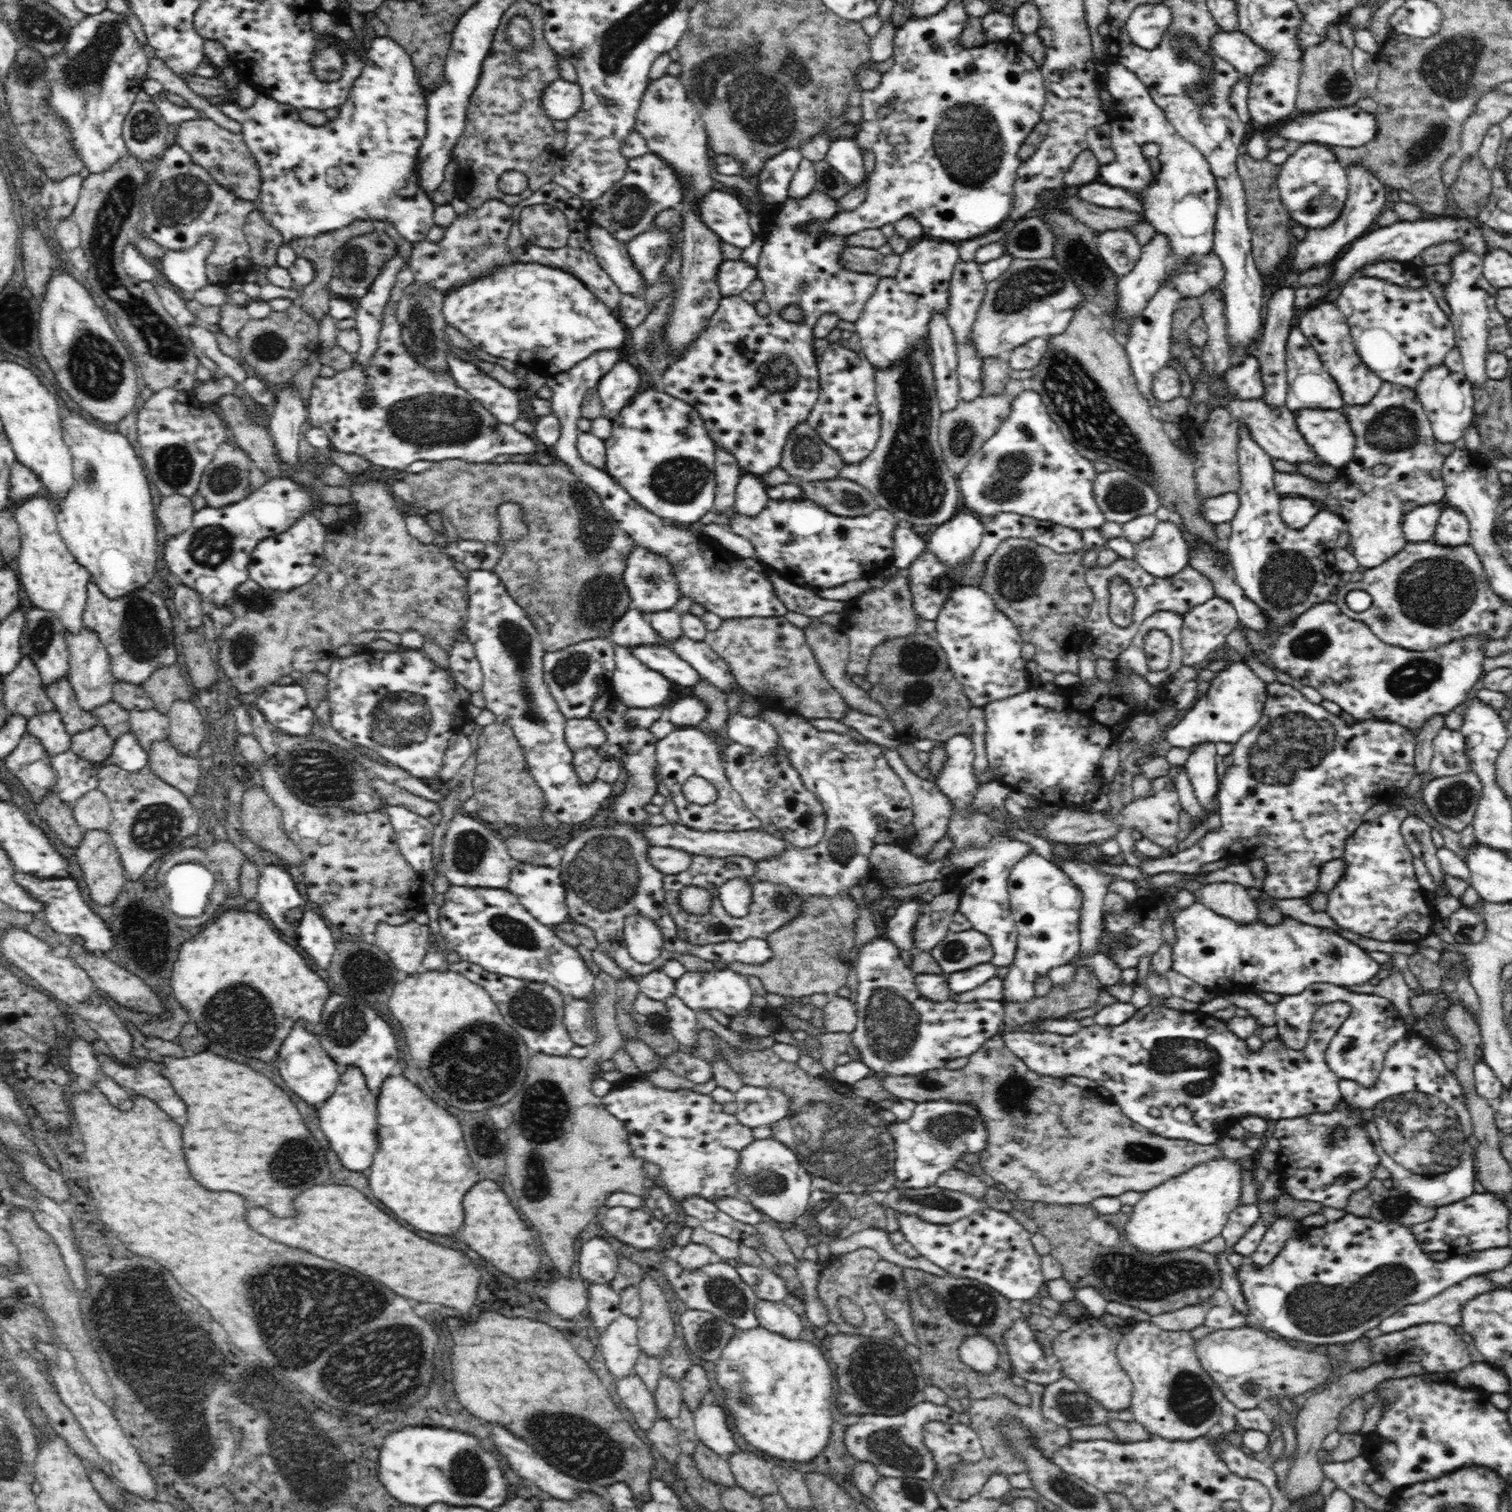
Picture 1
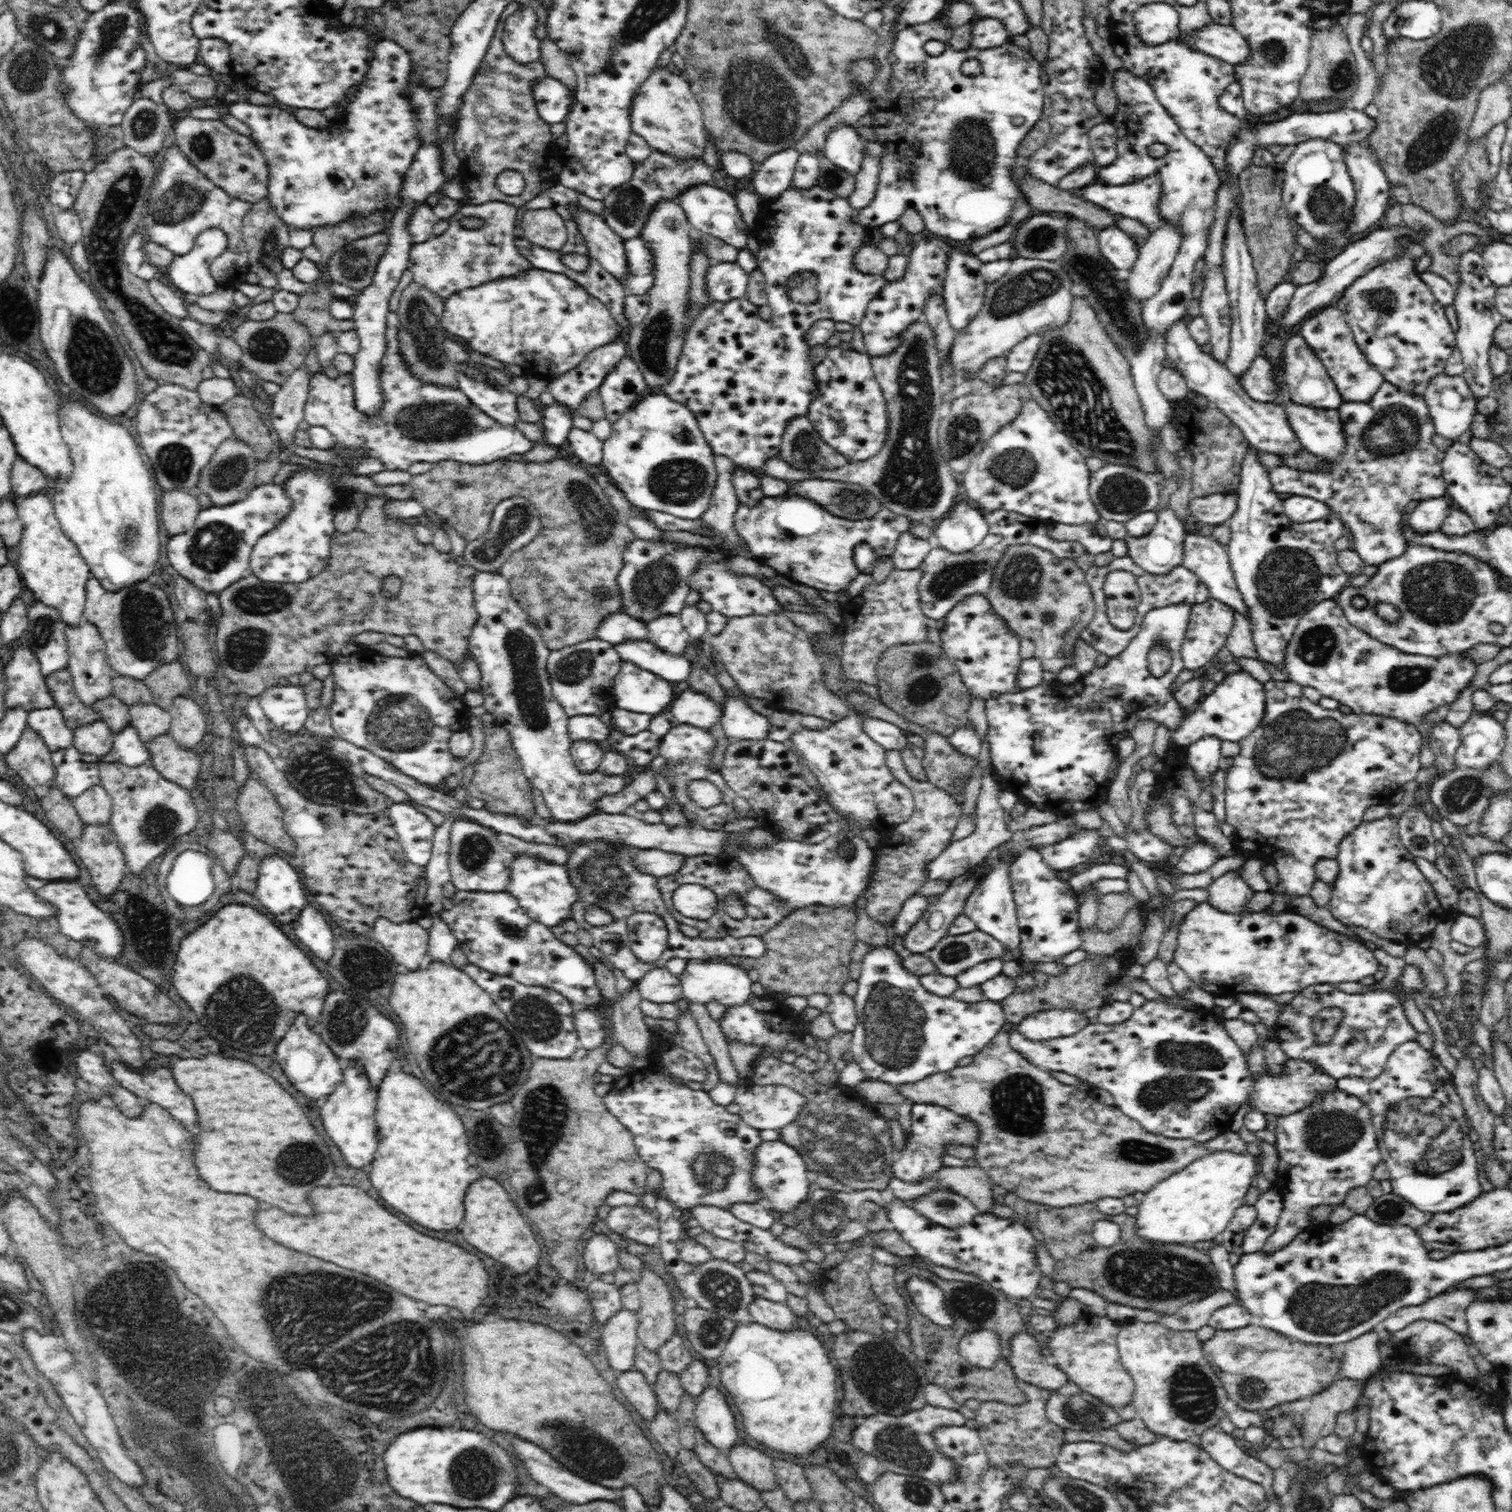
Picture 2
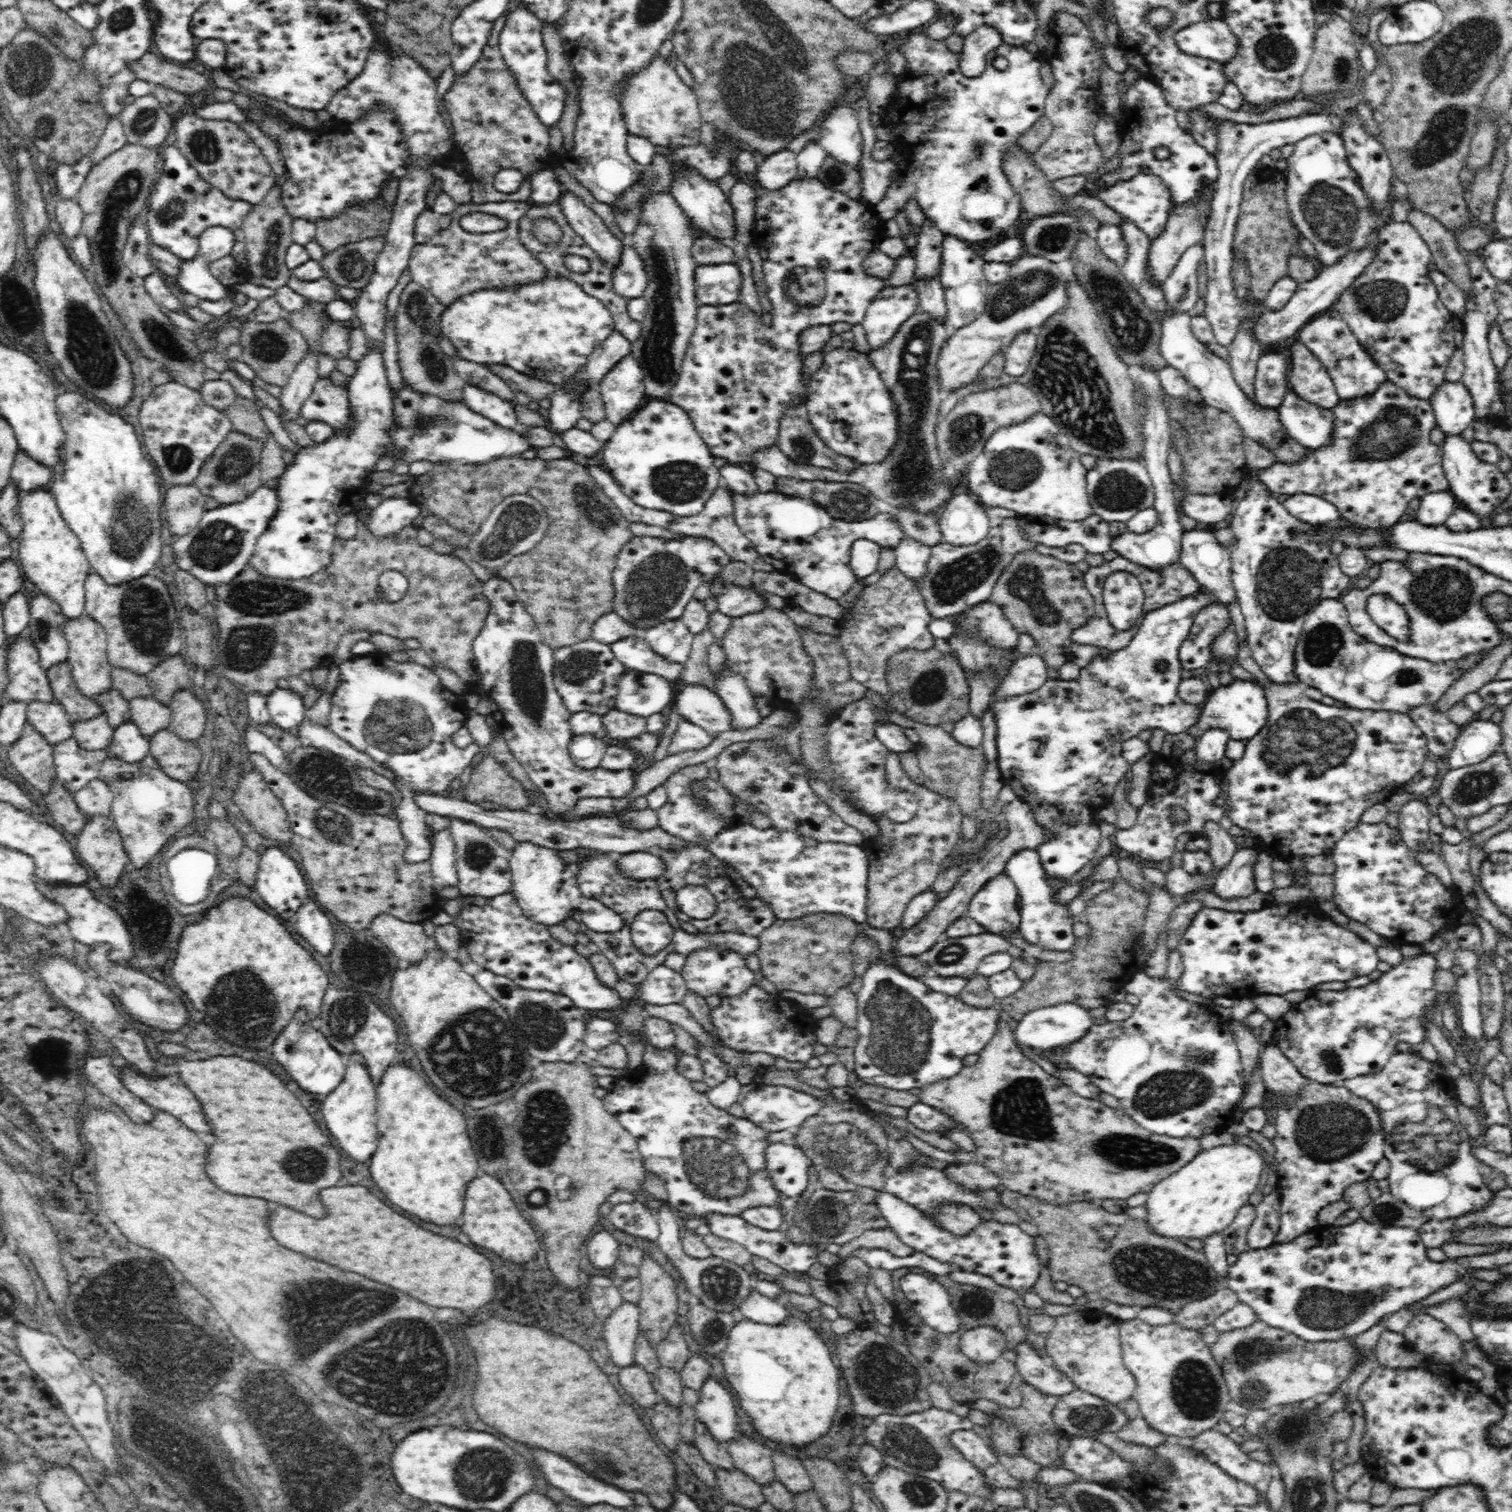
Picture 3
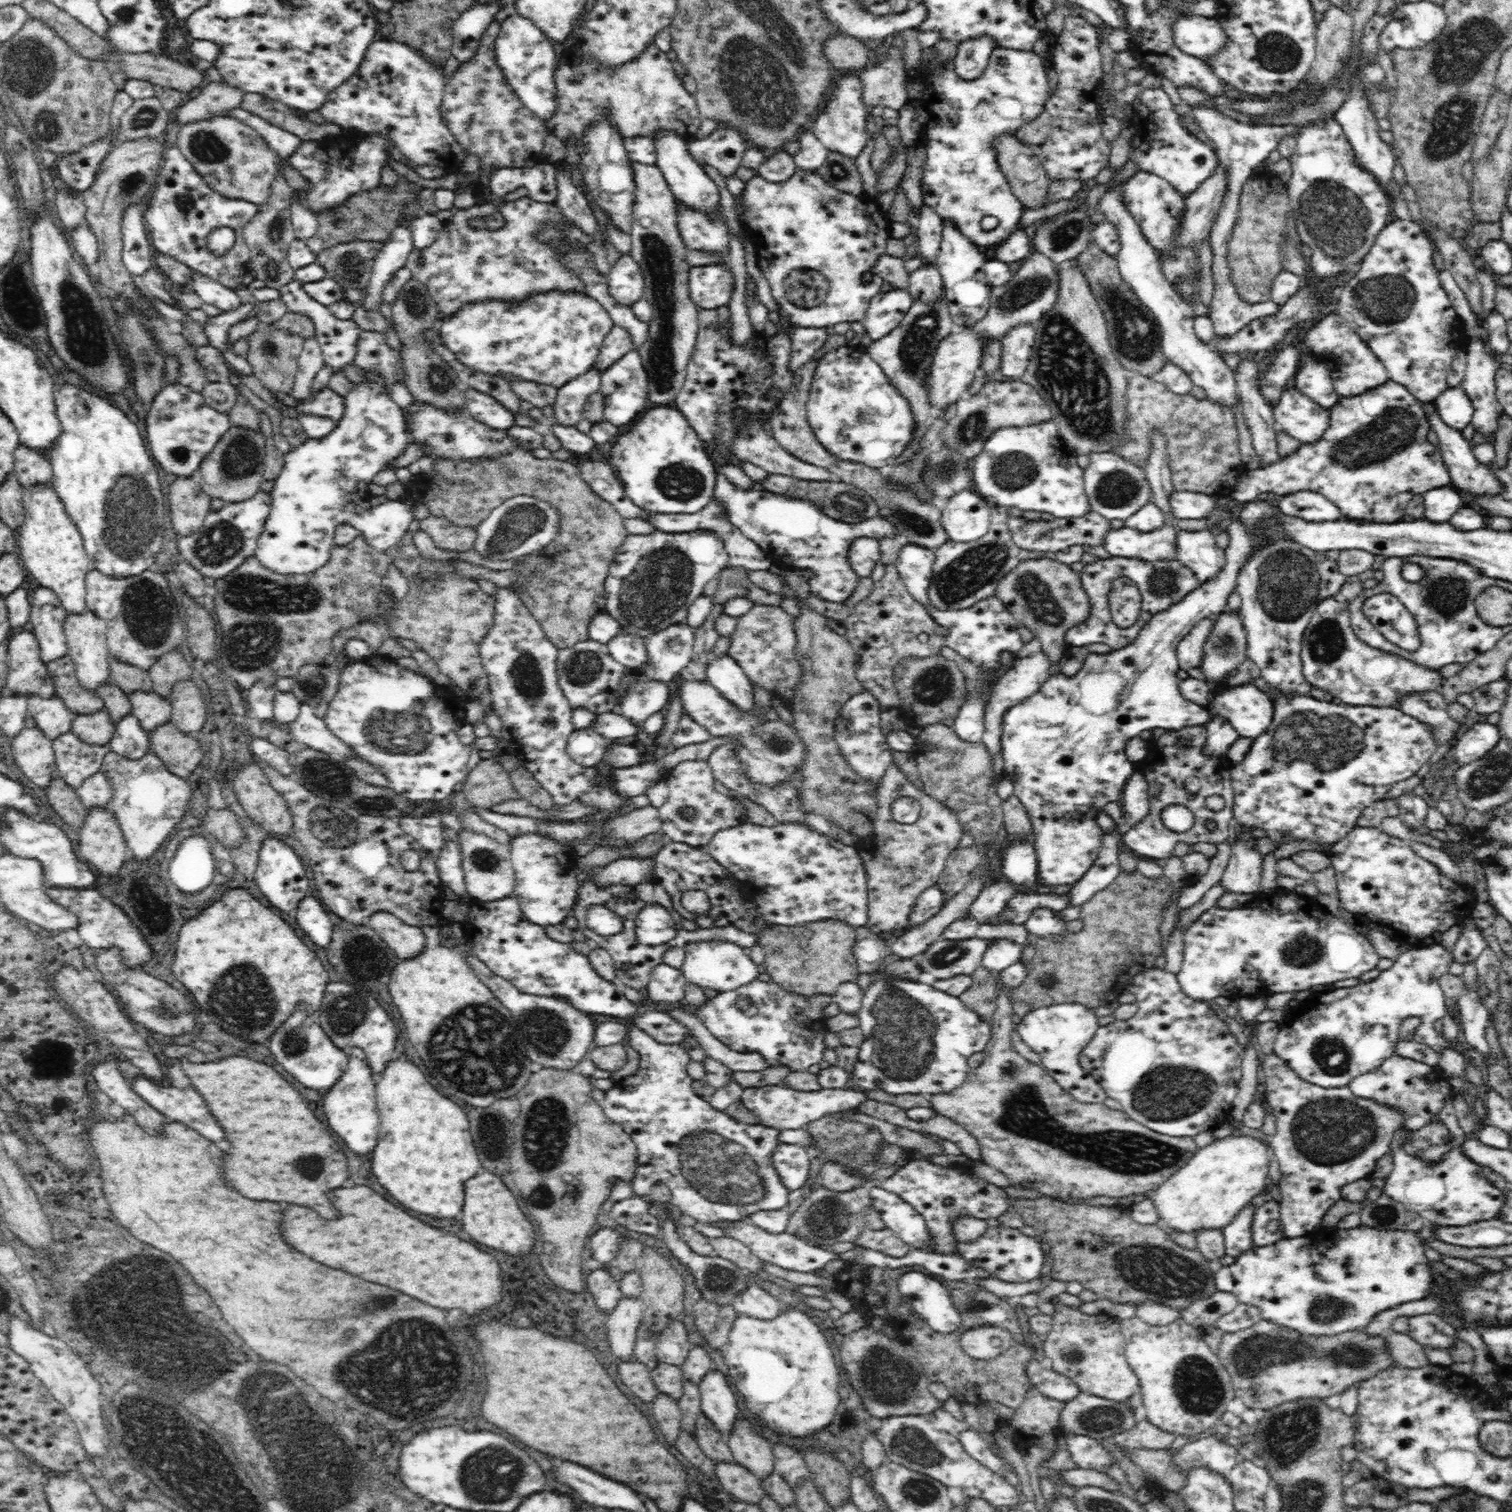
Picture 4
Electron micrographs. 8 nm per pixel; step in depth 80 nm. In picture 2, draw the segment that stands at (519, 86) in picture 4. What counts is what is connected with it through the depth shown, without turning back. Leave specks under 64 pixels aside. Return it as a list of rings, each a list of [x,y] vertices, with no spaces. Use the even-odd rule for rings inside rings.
[[[524,5],[506,19],[501,39],[514,61],[526,64],[541,58],[541,40],[535,33],[537,22],[536,13]],[[542,76],[534,82],[534,101],[538,114],[546,123],[565,122],[570,114],[575,93],[560,80],[550,76]]]

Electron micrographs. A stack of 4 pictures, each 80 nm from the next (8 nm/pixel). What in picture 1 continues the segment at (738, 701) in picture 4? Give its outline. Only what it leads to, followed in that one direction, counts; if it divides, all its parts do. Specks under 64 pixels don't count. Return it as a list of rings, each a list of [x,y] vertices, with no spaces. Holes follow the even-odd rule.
[[[738,712],[730,715],[727,722],[728,736],[732,742],[750,746],[762,756],[770,756],[778,748],[779,737],[776,730],[759,716],[748,718]]]

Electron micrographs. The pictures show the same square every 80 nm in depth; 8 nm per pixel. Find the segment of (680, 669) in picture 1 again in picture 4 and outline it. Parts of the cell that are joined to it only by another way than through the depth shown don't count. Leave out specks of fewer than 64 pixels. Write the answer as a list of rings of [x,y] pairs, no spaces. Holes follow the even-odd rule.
[[[621,633],[607,642],[611,656],[628,670],[642,669],[649,660],[643,638],[630,633]]]

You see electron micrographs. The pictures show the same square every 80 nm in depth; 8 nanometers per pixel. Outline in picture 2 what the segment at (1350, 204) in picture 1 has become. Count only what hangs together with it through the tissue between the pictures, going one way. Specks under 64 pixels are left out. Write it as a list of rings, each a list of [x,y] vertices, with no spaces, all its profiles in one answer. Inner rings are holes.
[[[1366,140],[1358,144],[1346,144],[1343,147],[1345,163],[1348,173],[1352,178],[1354,192],[1356,192],[1356,204],[1354,204],[1354,220],[1347,226],[1350,235],[1357,235],[1366,231],[1372,224],[1376,224],[1386,214],[1386,206],[1392,196],[1392,184],[1382,171],[1375,152],[1369,148]]]

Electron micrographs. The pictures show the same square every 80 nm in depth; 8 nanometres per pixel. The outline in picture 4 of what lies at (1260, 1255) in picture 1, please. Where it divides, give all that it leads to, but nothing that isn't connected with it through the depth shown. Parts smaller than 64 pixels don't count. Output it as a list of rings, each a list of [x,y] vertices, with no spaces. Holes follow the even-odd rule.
[[[1274,1051],[1262,1057],[1260,1065],[1263,1083],[1261,1100],[1276,1121],[1276,1134],[1268,1136],[1268,1140],[1269,1145],[1274,1148],[1274,1156],[1282,1172],[1279,1182],[1282,1201],[1279,1204],[1283,1236],[1301,1237],[1314,1232],[1330,1207],[1342,1199],[1342,1187],[1370,1178],[1377,1167],[1377,1161],[1390,1152],[1390,1144],[1401,1134],[1407,1114],[1374,1100],[1357,1097],[1348,1085],[1324,1088],[1306,1082],[1288,1068]]]

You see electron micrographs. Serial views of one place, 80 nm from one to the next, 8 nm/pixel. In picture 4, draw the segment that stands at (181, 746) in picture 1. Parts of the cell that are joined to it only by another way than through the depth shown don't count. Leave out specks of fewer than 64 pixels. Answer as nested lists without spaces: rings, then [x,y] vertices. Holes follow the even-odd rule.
[[[192,680],[178,682],[168,698],[171,701],[170,722],[180,732],[191,735],[207,728],[206,704]]]

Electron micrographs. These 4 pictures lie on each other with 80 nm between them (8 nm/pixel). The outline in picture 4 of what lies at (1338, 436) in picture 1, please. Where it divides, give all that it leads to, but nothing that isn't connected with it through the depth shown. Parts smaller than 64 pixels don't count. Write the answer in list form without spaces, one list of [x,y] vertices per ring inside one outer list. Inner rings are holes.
[[[1295,385],[1282,392],[1278,404],[1273,405],[1279,430],[1288,433],[1303,444],[1312,444],[1322,438],[1330,426],[1330,411],[1302,394]]]

